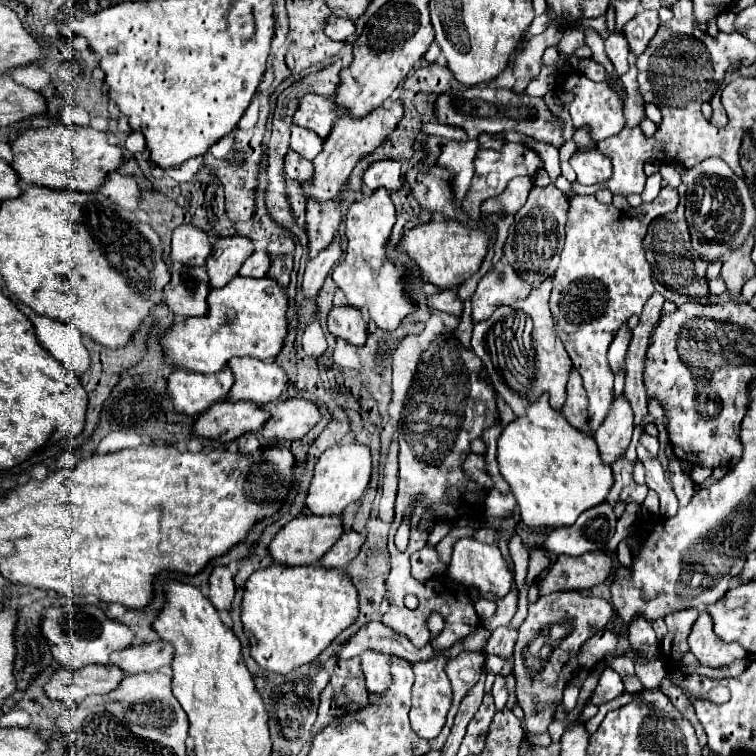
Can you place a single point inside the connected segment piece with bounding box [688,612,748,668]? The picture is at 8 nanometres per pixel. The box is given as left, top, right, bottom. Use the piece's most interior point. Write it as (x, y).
(704, 644)

